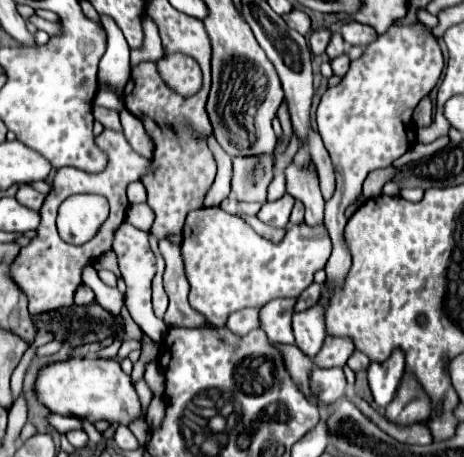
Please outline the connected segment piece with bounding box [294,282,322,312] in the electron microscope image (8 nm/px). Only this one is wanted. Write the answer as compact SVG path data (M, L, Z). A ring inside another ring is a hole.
M313 282L297 298L297 302L294 306L294 312L304 311L315 305L321 296L321 292L322 285L318 285L317 283Z

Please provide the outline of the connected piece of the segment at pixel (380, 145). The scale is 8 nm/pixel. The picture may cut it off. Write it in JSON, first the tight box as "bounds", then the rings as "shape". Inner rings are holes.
{"bounds":[316,21,444,285],"shape":[[[420,21],[412,25],[392,25],[364,49],[360,59],[350,63],[342,81],[336,87],[326,89],[322,95],[316,109],[316,125],[336,173],[336,191],[324,211],[324,223],[334,243],[332,255],[326,263],[326,275],[334,285],[344,281],[352,261],[342,237],[348,221],[344,209],[362,193],[362,183],[370,171],[390,167],[394,159],[402,157],[412,147],[416,141],[412,113],[436,87],[442,69],[444,55],[430,27]]]}

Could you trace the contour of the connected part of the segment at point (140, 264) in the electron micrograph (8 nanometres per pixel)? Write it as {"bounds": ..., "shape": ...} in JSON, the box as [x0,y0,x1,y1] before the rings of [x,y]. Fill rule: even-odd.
{"bounds":[112,221,168,341],"shape":[[[124,221],[116,233],[114,233],[114,241],[112,241],[112,251],[116,253],[118,257],[118,267],[122,271],[122,277],[126,281],[126,305],[128,305],[128,311],[132,315],[132,319],[138,323],[138,327],[148,333],[154,341],[162,341],[164,339],[164,333],[168,331],[168,327],[164,325],[162,319],[158,319],[154,313],[152,313],[152,303],[150,303],[150,281],[156,273],[156,257],[150,249],[150,243],[148,243],[148,233],[146,231],[140,231],[136,229],[134,225],[130,225],[128,221]]]}

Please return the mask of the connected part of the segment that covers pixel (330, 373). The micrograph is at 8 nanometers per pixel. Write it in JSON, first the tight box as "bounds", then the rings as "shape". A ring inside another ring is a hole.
{"bounds":[310,367,346,405],"shape":[[[314,367],[312,377],[310,377],[310,385],[322,387],[322,391],[316,393],[316,397],[328,405],[346,395],[346,377],[344,377],[344,371],[340,367],[336,367],[336,369]]]}

